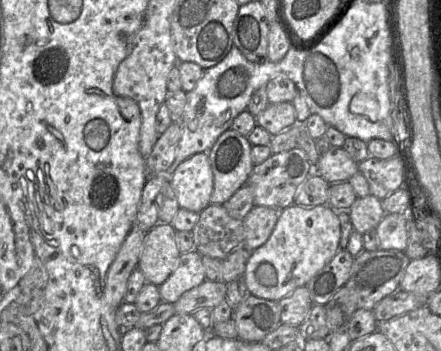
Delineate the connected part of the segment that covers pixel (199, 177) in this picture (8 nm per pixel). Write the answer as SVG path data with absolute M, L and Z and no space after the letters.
M199 152L183 160L170 175L180 208L200 213L210 203L214 176L208 154Z

